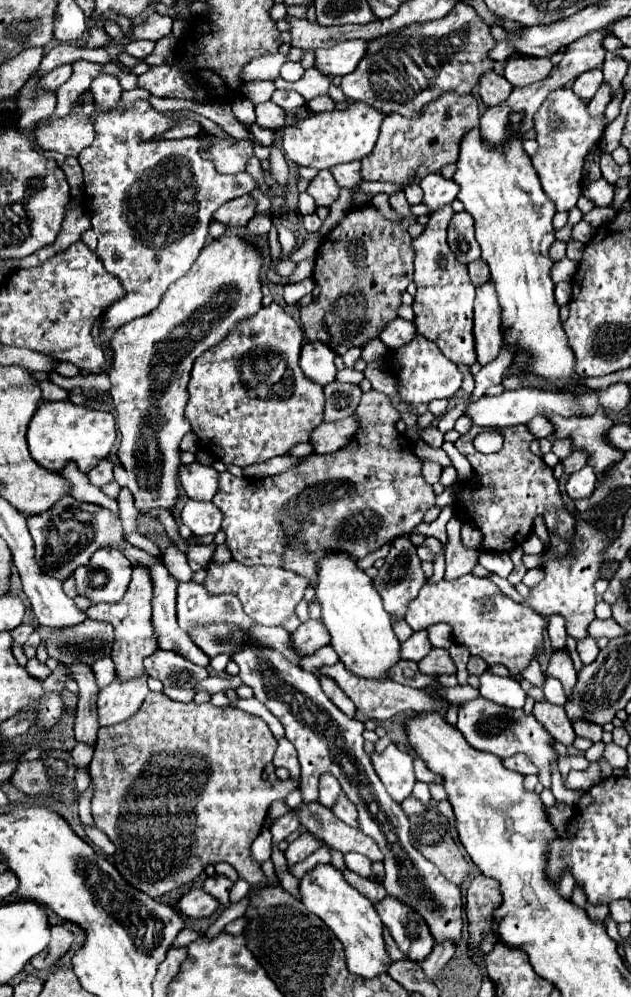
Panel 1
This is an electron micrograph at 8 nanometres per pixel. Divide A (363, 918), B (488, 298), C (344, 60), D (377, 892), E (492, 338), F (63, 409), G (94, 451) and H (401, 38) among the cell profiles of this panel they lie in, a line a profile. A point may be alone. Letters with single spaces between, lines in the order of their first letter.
A
B E
C
D
F G
H

